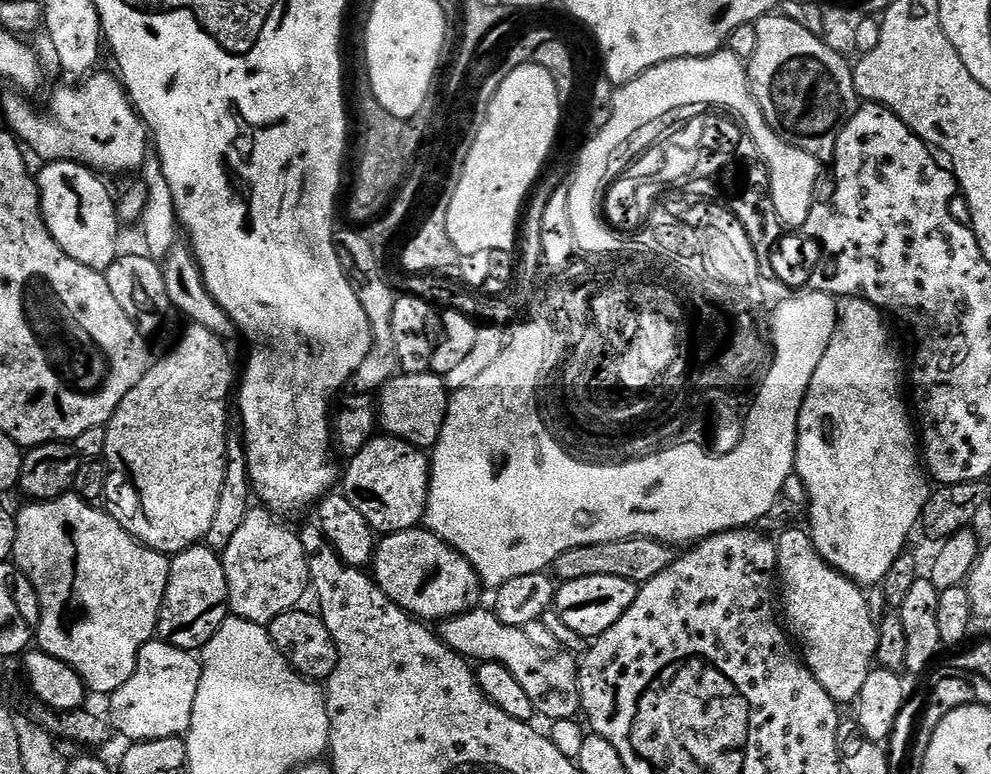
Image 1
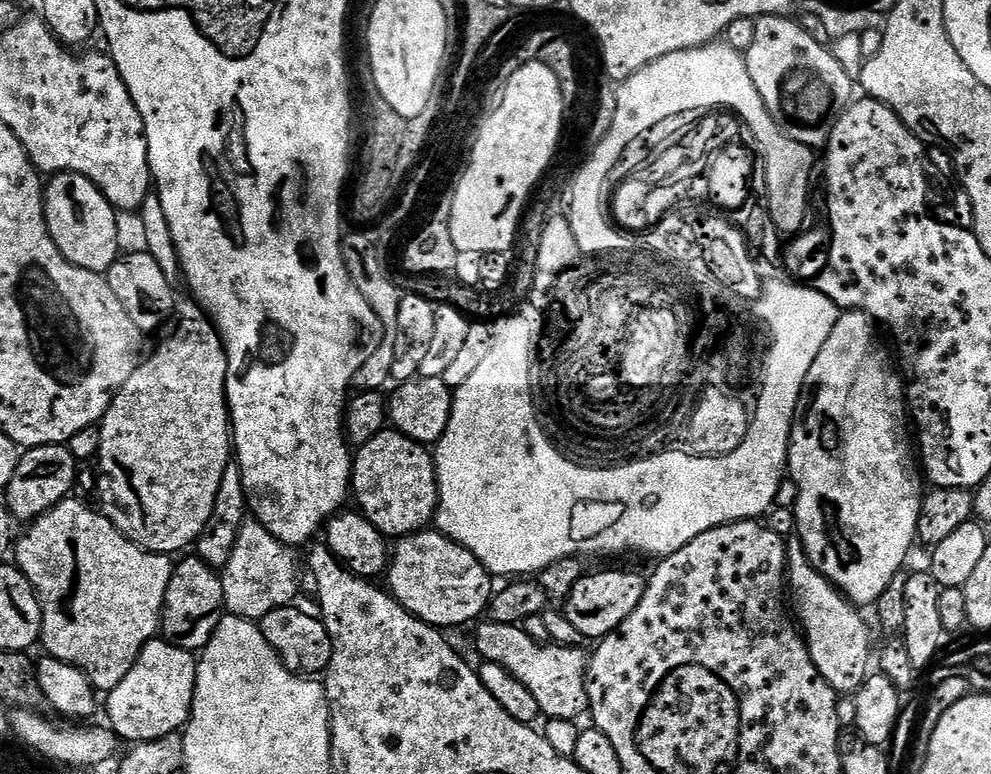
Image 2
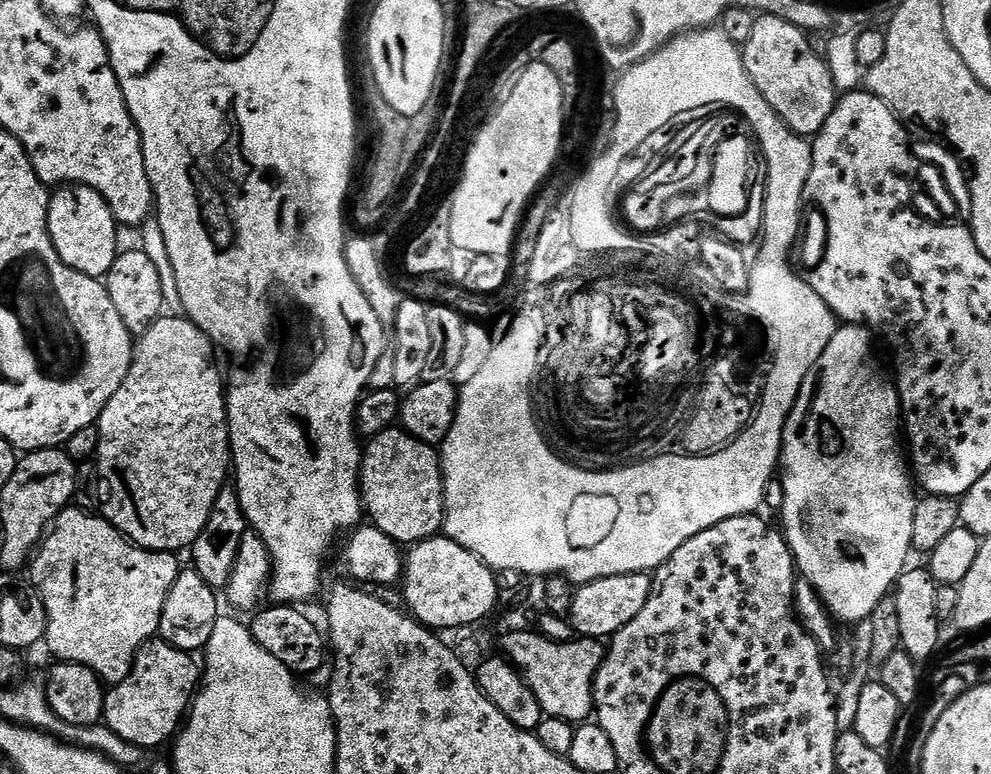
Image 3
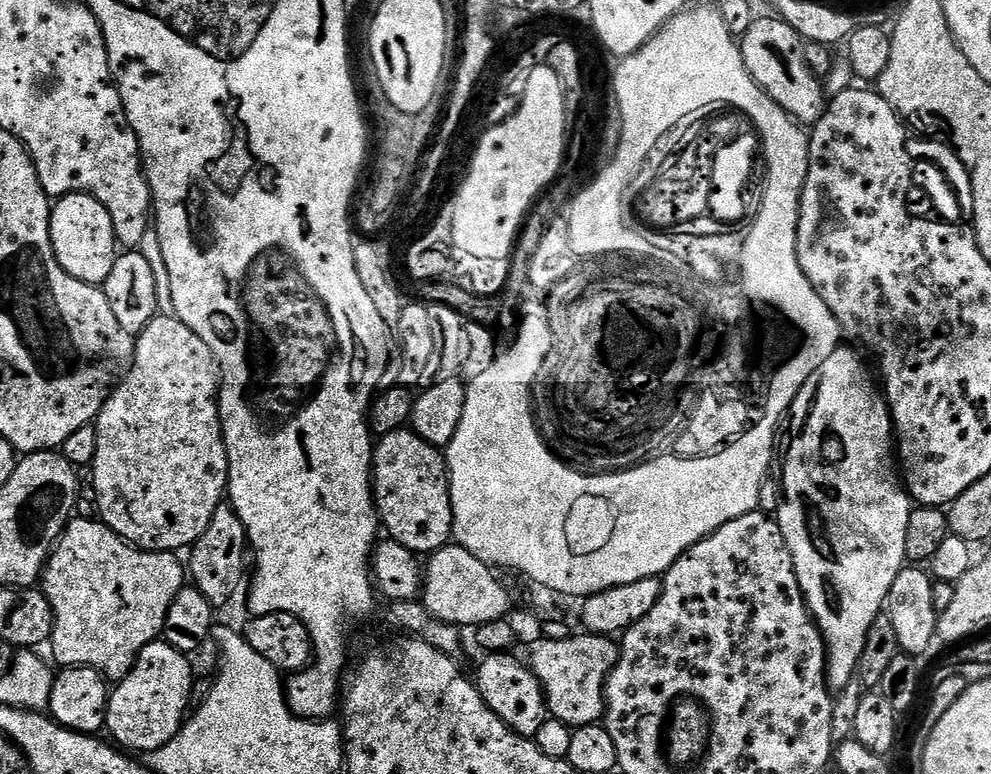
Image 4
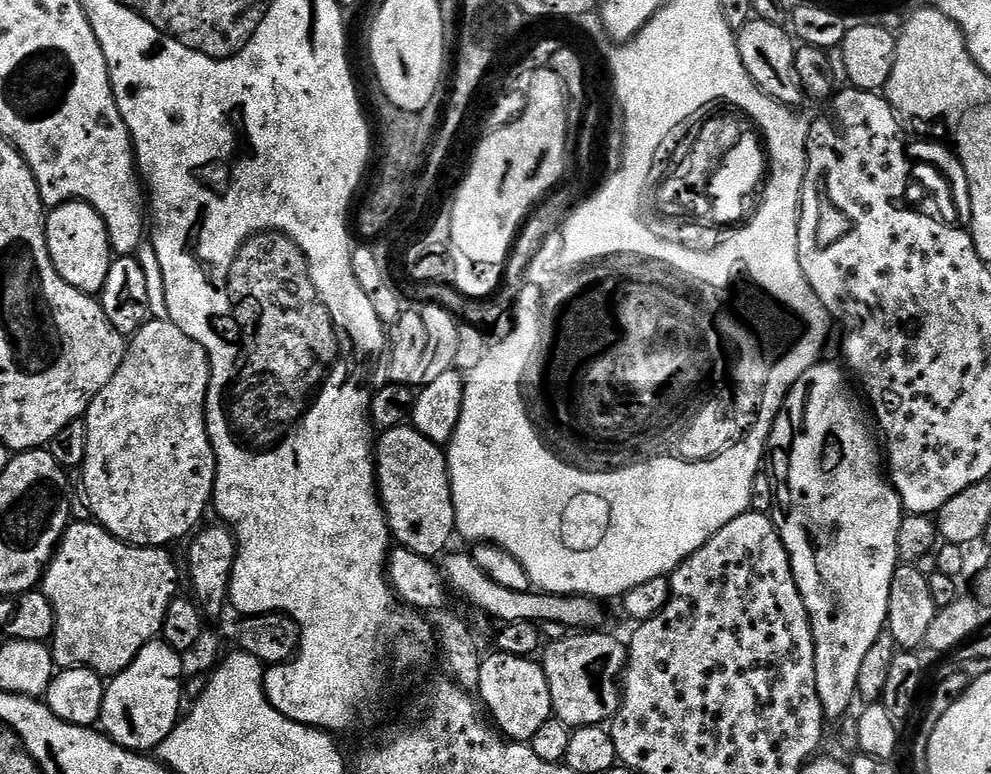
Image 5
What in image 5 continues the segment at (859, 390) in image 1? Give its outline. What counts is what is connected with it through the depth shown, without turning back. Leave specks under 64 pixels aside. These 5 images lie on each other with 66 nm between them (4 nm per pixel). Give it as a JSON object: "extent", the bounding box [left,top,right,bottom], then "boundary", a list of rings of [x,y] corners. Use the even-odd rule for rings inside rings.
{"extent":[768,362,906,721],"boundary":[[[814,362],[809,368],[804,370],[802,375],[793,379],[786,395],[783,397],[780,410],[776,414],[776,420],[772,424],[772,432],[768,435],[769,449],[785,448],[788,451],[788,500],[779,501],[778,507],[774,512],[774,519],[777,528],[780,529],[782,542],[788,551],[788,557],[792,563],[792,573],[797,584],[801,586],[820,584],[825,598],[828,599],[828,604],[809,603],[808,617],[812,623],[812,637],[816,647],[816,685],[818,686],[820,699],[824,702],[824,715],[829,721],[836,720],[839,716],[844,715],[848,707],[851,706],[852,700],[854,702],[857,699],[858,670],[861,669],[865,655],[870,651],[870,646],[873,646],[879,636],[886,632],[888,607],[890,606],[890,582],[894,582],[894,574],[901,563],[898,554],[898,530],[906,515],[904,503],[901,502],[900,495],[886,479],[886,472],[882,467],[882,448],[878,443],[878,436],[874,431],[873,421],[870,419],[861,397],[859,395],[856,397],[852,393],[852,388],[848,385],[849,377],[846,375],[845,369],[839,363],[837,364]]]}

